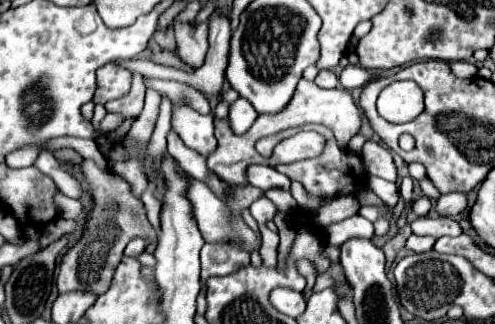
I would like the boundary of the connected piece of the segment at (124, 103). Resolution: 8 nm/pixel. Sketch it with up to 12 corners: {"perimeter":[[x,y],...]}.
{"perimeter":[[132,78],[132,90],[108,102],[108,112],[124,120],[144,108],[144,78]]}

